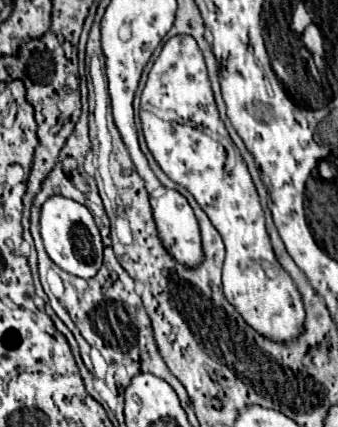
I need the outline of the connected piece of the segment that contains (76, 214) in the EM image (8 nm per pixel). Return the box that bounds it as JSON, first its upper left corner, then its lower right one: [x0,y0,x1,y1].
[41,195,103,279]

